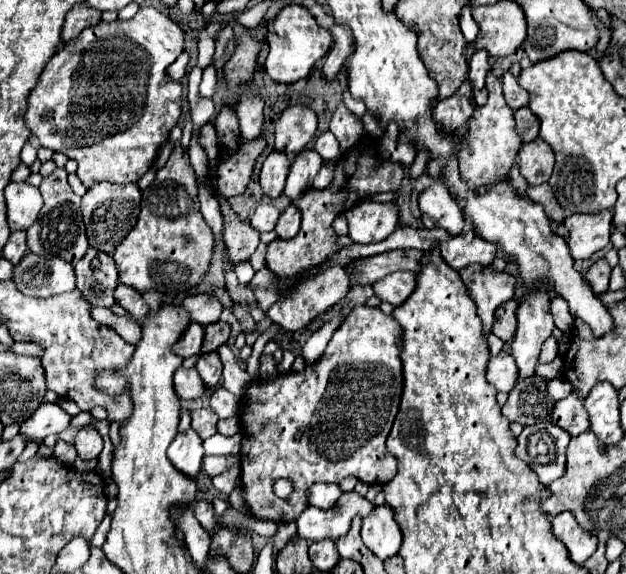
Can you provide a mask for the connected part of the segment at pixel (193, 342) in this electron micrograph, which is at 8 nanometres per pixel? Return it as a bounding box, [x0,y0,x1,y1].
[172,322,204,358]

